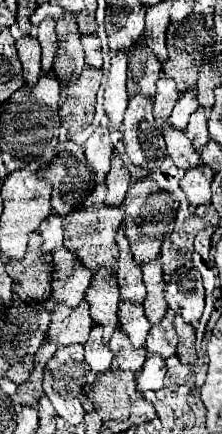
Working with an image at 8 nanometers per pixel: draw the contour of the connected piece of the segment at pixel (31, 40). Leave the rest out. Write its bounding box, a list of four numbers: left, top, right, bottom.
[17,35,41,85]

